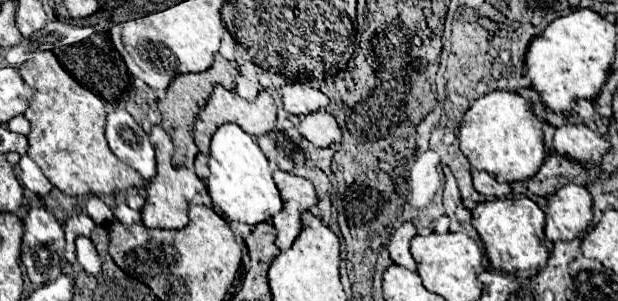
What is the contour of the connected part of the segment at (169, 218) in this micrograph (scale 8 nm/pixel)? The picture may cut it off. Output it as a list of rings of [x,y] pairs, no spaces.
[[[153,126],[149,140],[155,148],[155,156],[157,156],[157,176],[149,182],[147,188],[146,204],[141,210],[141,218],[143,224],[147,228],[185,228],[189,218],[187,218],[187,198],[183,196],[183,172],[179,168],[173,168],[171,164],[171,154],[173,154],[173,142],[169,138],[169,134],[161,128],[161,126]]]

